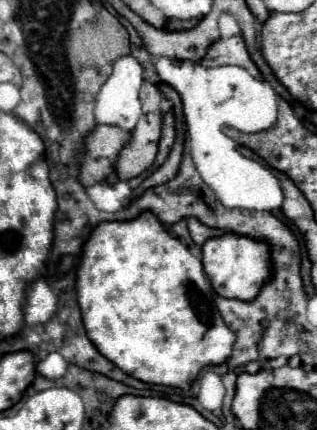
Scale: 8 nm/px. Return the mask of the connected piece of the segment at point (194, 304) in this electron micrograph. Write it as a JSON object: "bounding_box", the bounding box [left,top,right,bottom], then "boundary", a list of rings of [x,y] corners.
{"bounding_box":[76,213,236,387],"boundary":[[[140,213],[140,217],[134,217],[132,221],[104,221],[98,223],[88,241],[82,245],[82,263],[78,267],[76,273],[76,293],[78,293],[78,305],[82,309],[82,319],[84,319],[84,327],[88,333],[88,339],[96,345],[96,349],[108,357],[114,365],[118,365],[124,373],[134,375],[136,379],[144,381],[144,383],[154,383],[154,385],[166,385],[166,387],[190,387],[192,381],[198,377],[200,369],[206,365],[220,365],[230,357],[232,351],[232,343],[236,341],[236,335],[224,325],[224,319],[220,317],[220,311],[214,303],[214,295],[212,295],[212,285],[204,275],[202,269],[202,261],[190,253],[190,249],[174,235],[170,235],[164,225],[160,225],[160,221],[156,221],[156,217],[152,217],[152,213]]]}

